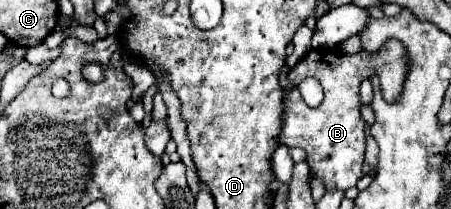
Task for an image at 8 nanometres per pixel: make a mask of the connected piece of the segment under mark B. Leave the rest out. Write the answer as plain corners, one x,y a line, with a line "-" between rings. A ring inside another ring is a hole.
385,43
379,53
357,53
357,55
325,55
319,61
313,59
313,51
309,51
297,67
289,73
289,81
293,85
301,83
307,77
313,77
321,83
325,91
325,99
319,107
307,107
301,93
297,89
285,95
285,117
281,143
287,147
301,147
307,153
307,163
311,167
311,175
325,181
327,189
349,189
355,187
363,177
361,165
365,155
365,121
359,113
359,85
363,79
369,79
371,73
377,73
380,79
381,92
387,103
399,101
403,93
403,83
409,73
409,57
403,43

